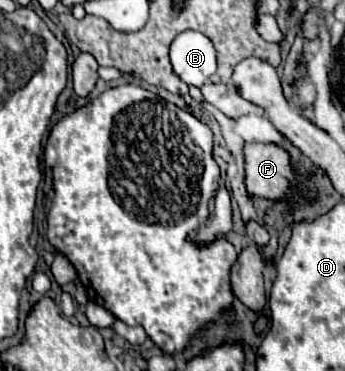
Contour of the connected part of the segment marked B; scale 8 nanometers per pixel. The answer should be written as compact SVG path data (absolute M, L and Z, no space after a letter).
M188 29L172 41L170 63L184 83L200 87L216 71L216 47L204 33Z

